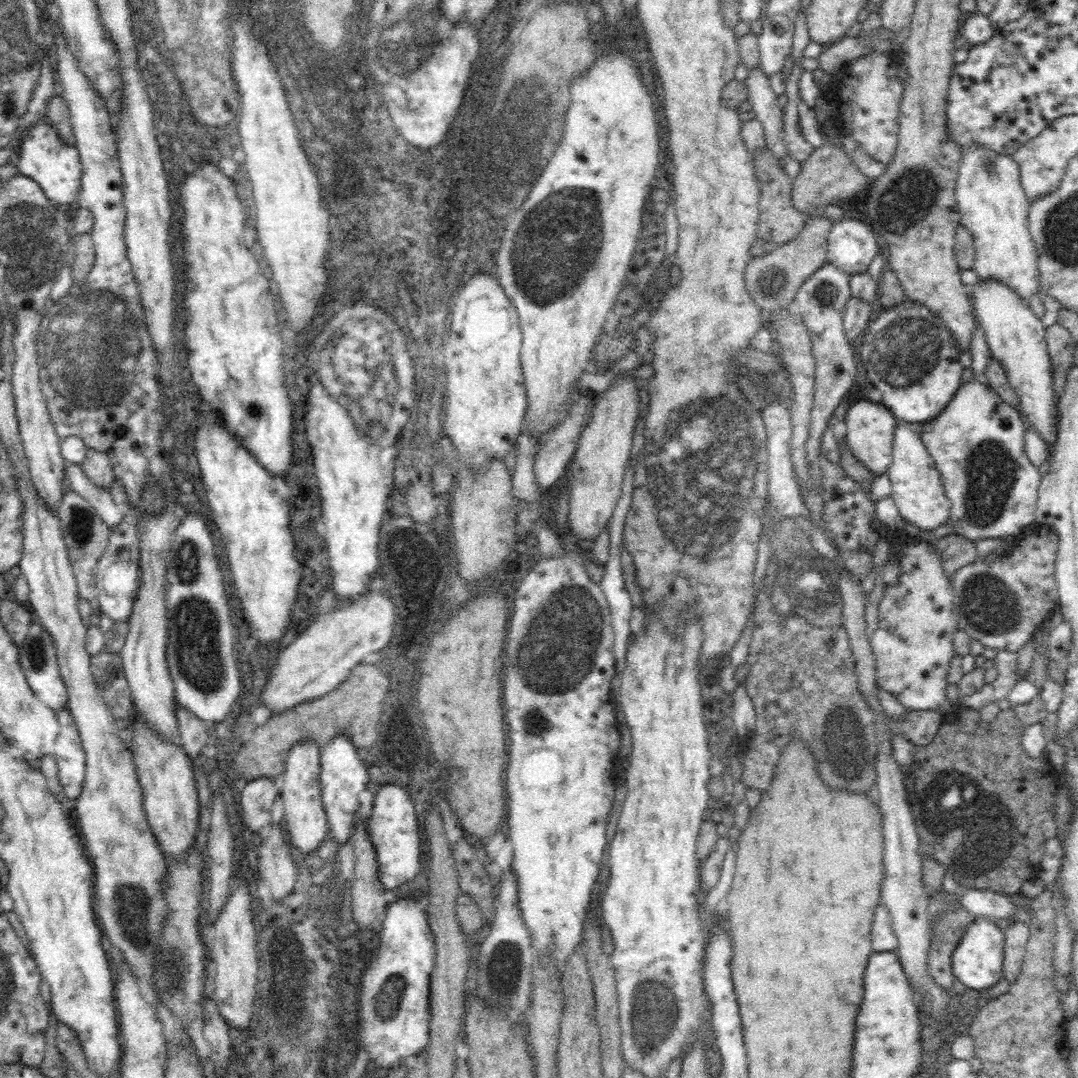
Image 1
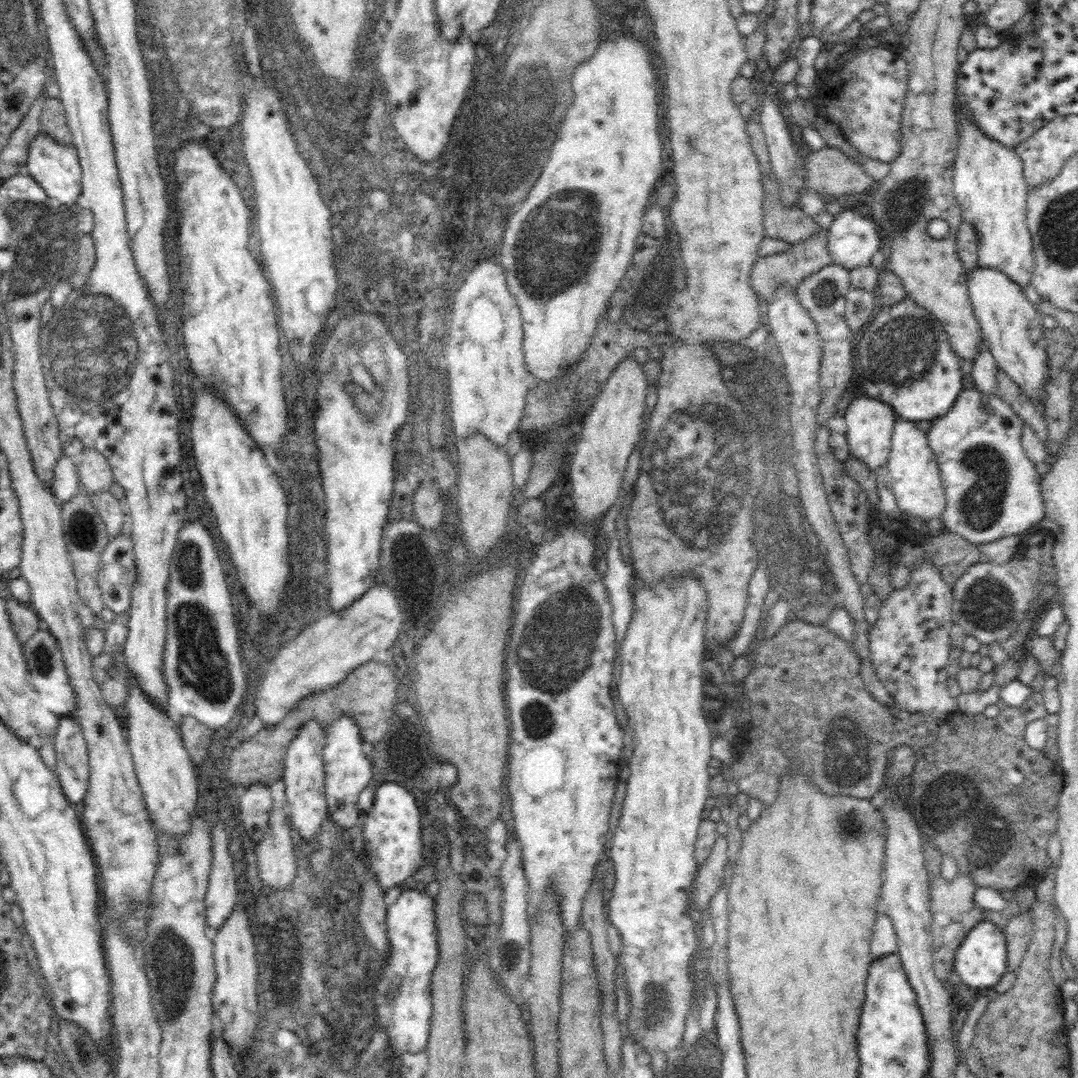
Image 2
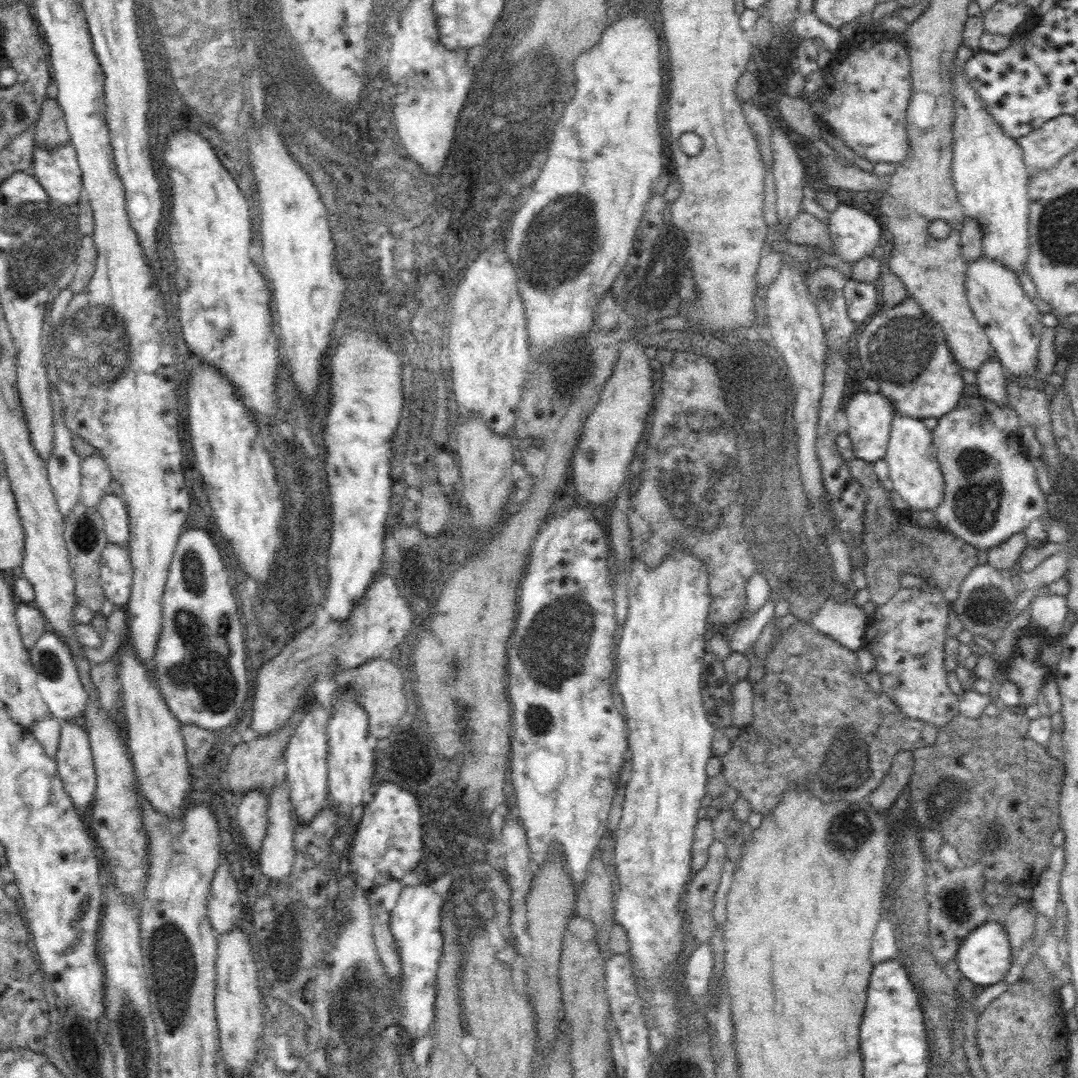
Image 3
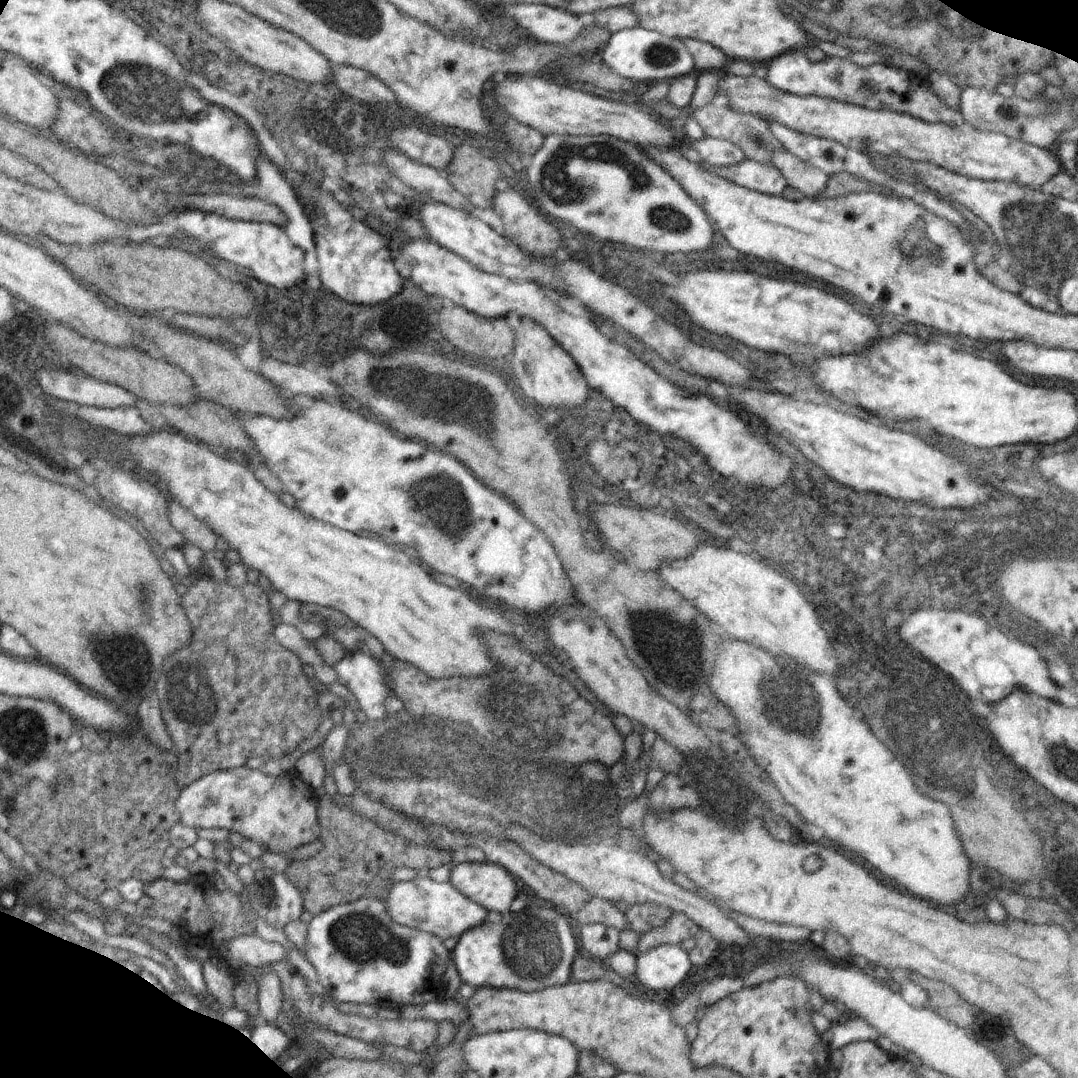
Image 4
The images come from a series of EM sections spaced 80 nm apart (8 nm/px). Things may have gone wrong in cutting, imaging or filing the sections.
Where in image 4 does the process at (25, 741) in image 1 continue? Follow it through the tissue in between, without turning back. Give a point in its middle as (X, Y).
(745, 23)

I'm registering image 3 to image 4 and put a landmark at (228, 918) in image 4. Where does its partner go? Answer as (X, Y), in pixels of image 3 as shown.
(1021, 628)

